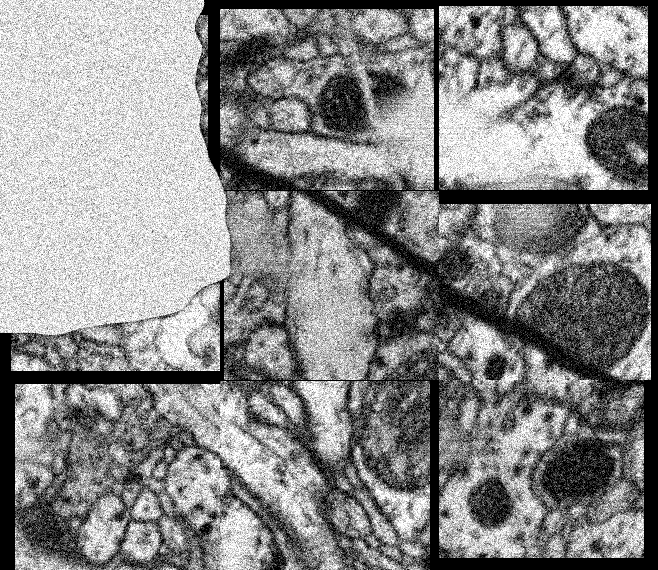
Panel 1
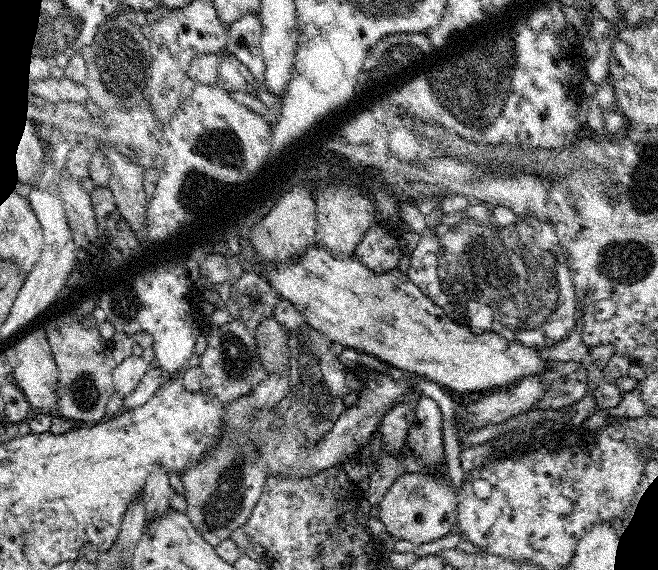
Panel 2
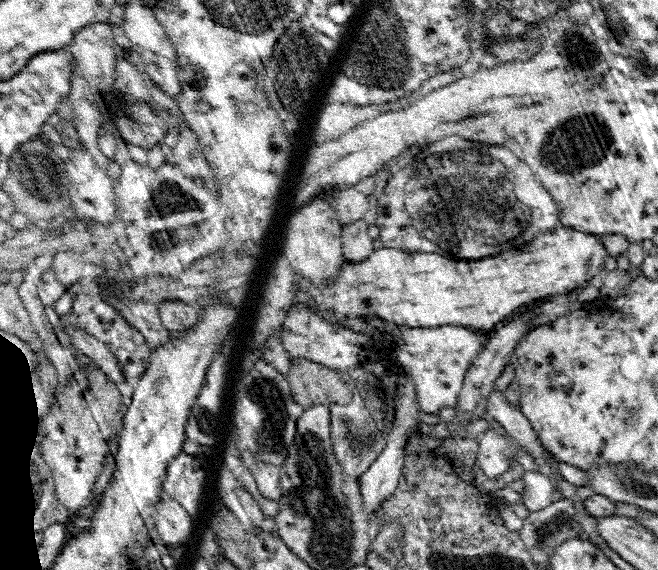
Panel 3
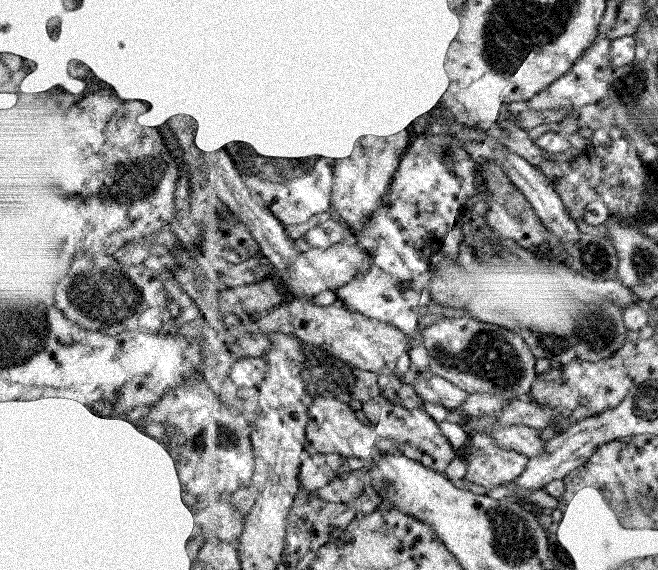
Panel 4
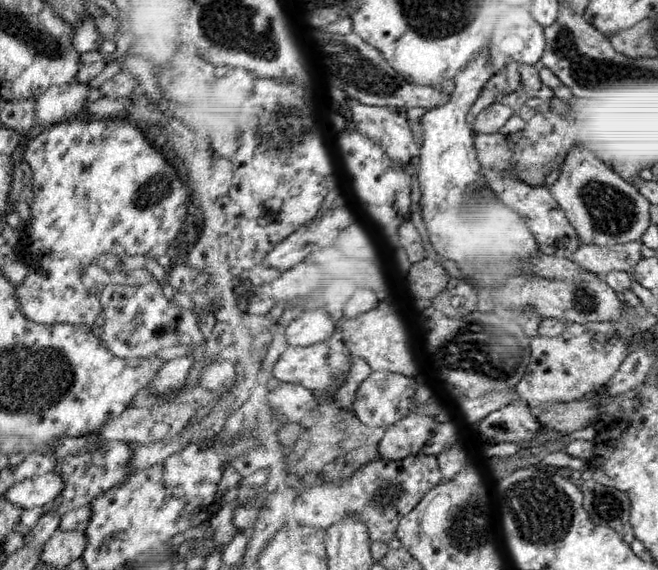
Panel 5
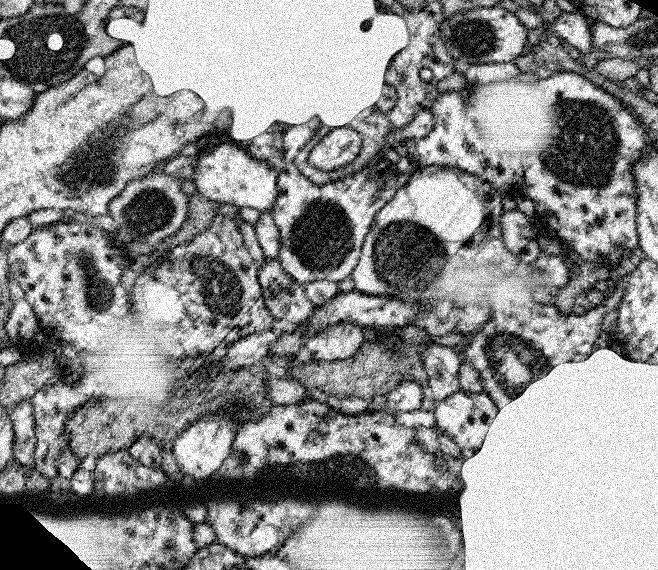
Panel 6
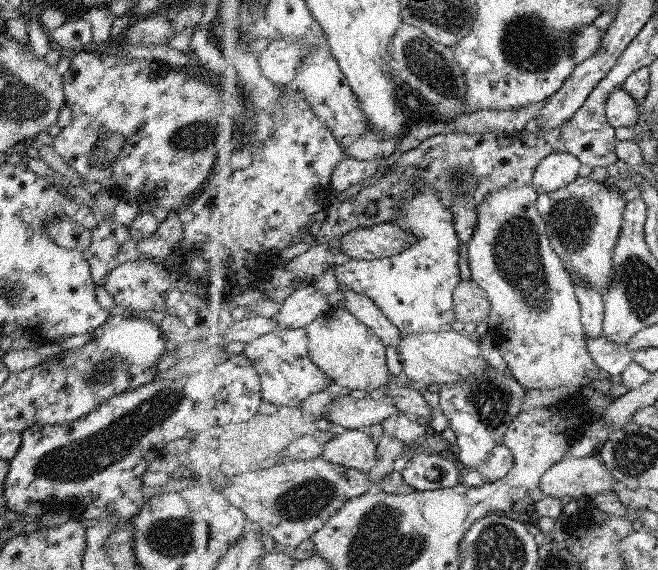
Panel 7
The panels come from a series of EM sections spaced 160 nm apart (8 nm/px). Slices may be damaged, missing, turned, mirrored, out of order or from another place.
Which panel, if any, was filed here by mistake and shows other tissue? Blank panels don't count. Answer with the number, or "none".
6

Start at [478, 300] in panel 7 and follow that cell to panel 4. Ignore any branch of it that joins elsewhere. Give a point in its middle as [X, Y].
[454, 286]

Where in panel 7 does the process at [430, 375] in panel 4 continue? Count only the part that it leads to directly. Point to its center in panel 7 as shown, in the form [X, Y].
[351, 413]

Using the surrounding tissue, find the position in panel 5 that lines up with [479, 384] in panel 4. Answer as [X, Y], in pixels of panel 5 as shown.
[469, 371]

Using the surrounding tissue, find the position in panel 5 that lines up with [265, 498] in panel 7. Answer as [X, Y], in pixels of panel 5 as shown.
[353, 499]

